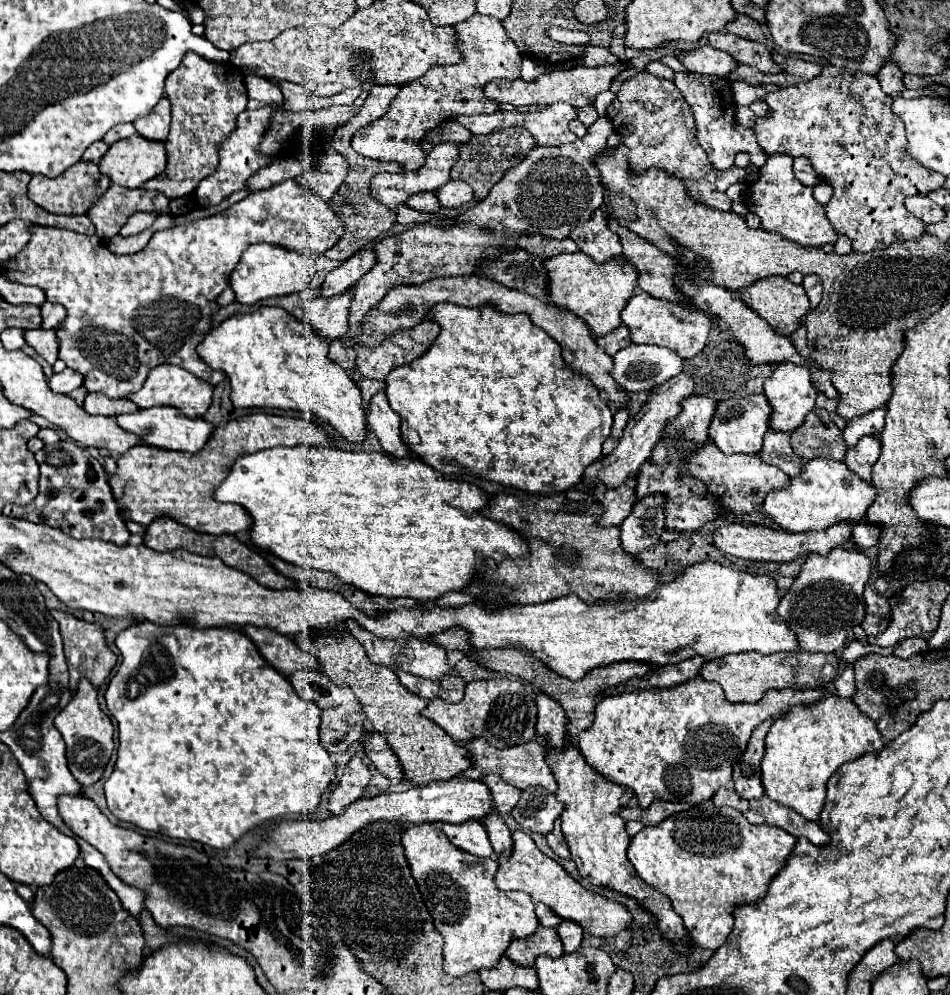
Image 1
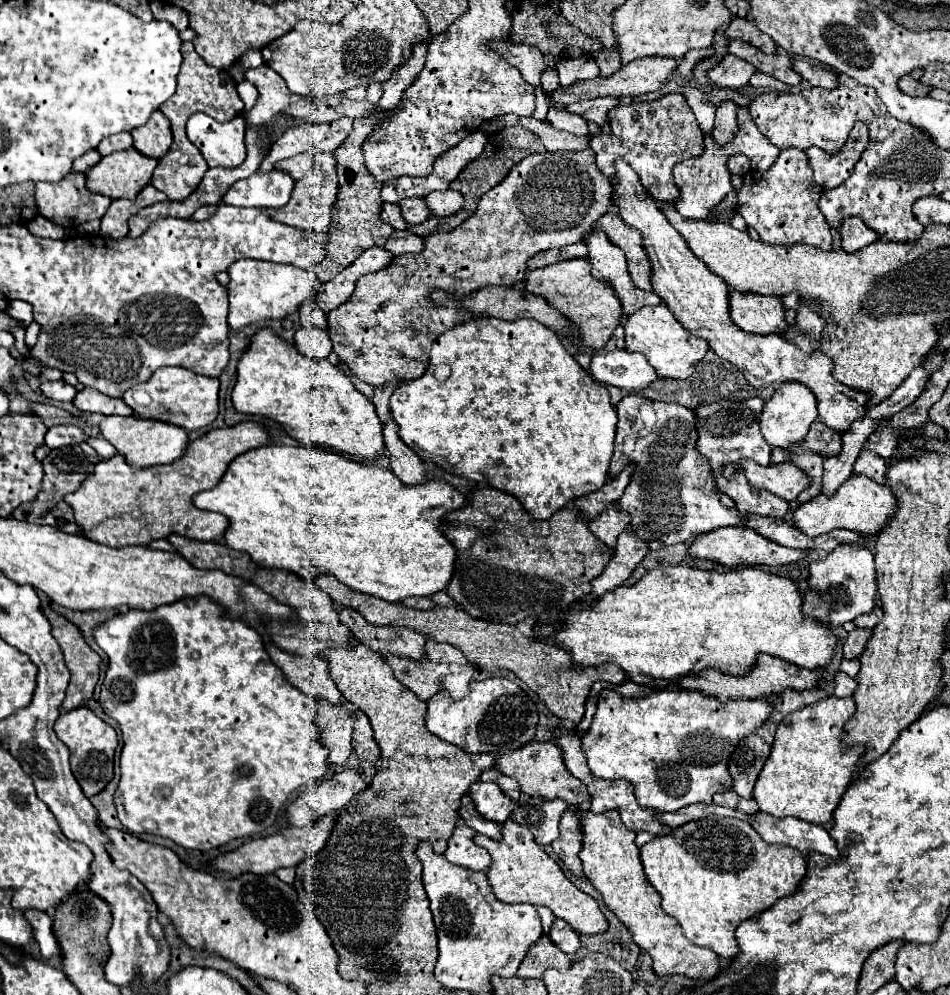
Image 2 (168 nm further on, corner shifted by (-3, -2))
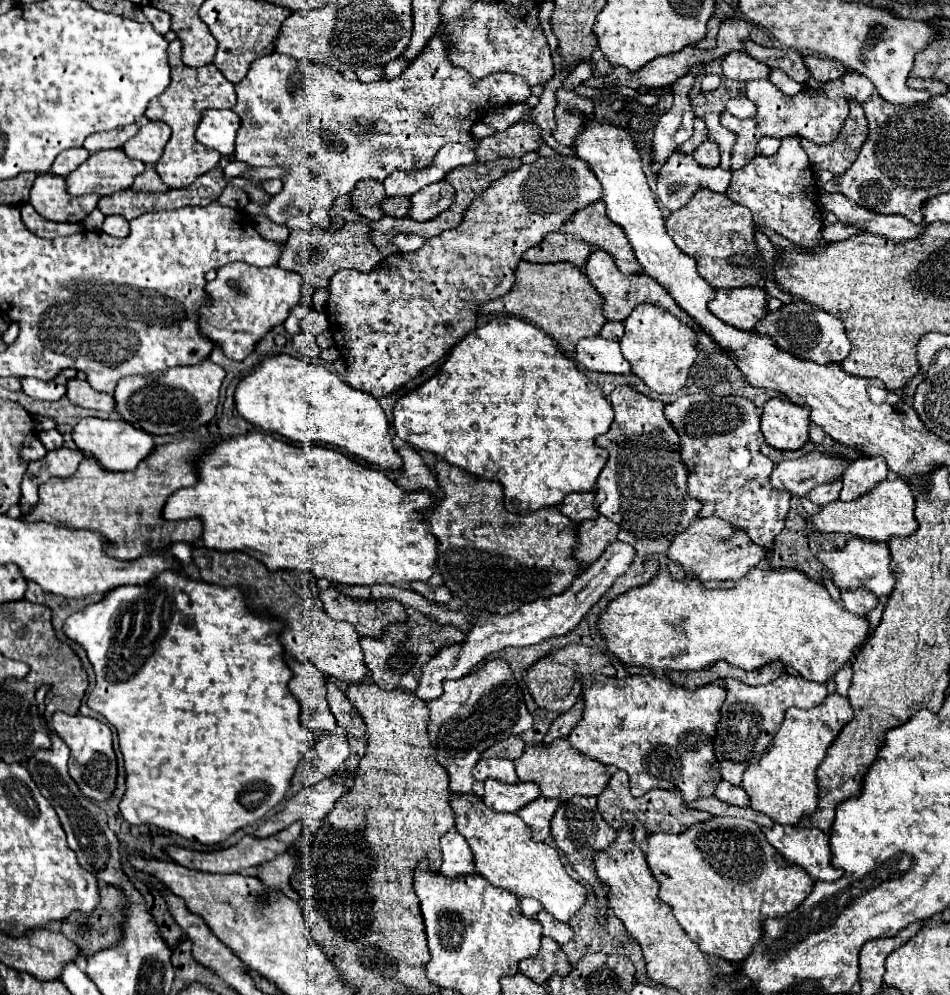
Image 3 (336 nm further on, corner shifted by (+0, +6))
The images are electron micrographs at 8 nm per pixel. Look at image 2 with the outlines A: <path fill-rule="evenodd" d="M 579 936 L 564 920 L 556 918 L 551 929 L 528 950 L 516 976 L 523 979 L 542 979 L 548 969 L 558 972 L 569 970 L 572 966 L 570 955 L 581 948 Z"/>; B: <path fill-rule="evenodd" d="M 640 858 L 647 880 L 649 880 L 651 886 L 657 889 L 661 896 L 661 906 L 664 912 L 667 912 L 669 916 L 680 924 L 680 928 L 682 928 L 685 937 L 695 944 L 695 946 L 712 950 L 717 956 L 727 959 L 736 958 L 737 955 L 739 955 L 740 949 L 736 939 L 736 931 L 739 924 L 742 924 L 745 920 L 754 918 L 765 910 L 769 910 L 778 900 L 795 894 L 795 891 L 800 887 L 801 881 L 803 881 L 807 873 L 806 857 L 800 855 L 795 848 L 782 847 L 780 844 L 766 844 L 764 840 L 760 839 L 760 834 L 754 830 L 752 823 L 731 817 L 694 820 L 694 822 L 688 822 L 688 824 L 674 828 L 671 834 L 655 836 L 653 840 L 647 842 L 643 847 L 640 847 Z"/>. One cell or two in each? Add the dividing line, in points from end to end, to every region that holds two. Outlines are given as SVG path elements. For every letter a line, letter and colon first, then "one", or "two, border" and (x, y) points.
A: two, border (545, 933), (561, 950), (569, 955)
B: one

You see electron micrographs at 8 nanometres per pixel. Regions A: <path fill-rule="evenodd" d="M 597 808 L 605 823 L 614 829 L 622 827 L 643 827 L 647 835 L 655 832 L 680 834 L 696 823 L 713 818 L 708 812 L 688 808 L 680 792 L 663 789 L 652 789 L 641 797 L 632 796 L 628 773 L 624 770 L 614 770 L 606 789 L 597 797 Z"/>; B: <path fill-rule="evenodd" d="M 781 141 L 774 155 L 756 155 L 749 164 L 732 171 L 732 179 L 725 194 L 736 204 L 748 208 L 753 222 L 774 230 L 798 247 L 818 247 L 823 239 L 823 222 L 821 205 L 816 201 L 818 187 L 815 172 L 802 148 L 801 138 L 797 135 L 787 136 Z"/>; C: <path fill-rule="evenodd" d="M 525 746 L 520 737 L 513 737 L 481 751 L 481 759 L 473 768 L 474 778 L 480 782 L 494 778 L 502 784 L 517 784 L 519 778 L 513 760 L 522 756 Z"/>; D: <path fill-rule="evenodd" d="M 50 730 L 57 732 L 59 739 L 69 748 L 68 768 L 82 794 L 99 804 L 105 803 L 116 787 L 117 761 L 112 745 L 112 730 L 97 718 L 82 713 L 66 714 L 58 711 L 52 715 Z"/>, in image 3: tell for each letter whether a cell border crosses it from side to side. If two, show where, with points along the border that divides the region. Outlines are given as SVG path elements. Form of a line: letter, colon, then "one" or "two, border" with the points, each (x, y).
A: one
B: one
C: two, border (481, 759), (499, 757), (512, 761)
D: one

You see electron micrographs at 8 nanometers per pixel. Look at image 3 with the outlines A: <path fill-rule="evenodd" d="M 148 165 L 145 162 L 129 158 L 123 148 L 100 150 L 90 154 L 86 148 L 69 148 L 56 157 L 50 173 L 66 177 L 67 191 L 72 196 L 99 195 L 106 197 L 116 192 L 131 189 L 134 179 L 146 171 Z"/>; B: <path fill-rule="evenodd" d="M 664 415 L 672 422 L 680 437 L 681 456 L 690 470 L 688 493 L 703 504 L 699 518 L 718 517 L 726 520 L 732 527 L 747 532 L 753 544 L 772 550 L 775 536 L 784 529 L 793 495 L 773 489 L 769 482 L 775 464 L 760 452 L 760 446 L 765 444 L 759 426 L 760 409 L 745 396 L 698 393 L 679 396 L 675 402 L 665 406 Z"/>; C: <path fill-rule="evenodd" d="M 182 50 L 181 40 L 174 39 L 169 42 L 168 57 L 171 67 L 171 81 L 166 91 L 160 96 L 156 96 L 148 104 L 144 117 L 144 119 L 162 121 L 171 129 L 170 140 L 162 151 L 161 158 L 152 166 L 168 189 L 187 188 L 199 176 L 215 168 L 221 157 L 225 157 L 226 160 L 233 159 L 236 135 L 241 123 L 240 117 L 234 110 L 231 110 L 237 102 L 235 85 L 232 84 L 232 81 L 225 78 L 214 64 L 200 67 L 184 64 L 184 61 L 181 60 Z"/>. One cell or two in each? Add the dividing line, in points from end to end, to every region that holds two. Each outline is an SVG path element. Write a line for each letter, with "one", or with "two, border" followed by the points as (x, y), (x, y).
A: two, border (90, 154), (78, 165), (66, 177)
B: one
C: two, border (230, 109), (207, 108), (194, 130), (194, 137), (200, 143), (221, 156)

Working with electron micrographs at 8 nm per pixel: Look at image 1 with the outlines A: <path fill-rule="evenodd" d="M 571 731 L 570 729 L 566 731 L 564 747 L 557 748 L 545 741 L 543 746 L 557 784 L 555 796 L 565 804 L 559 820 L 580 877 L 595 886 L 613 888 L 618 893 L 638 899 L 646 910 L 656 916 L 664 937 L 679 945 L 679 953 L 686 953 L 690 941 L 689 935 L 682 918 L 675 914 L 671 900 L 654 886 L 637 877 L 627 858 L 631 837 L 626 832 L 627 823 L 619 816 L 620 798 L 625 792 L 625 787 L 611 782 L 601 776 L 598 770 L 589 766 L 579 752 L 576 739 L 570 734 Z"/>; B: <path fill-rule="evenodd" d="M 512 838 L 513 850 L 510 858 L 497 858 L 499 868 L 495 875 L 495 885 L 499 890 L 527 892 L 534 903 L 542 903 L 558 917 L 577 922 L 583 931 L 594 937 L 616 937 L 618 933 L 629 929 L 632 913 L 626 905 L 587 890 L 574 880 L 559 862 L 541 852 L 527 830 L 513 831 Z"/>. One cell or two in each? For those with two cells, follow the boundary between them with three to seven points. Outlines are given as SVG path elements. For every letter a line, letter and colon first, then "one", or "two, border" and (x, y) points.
A: one
B: one

